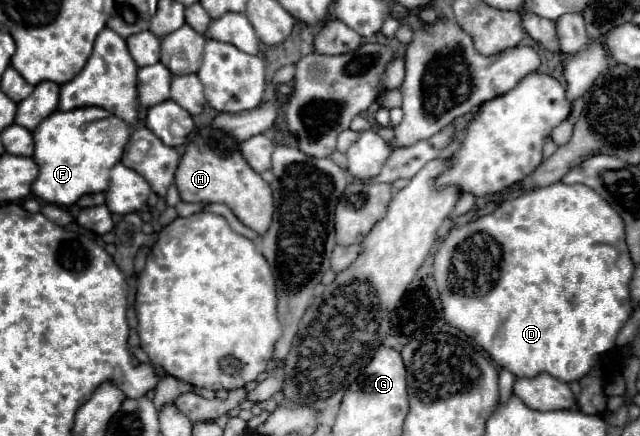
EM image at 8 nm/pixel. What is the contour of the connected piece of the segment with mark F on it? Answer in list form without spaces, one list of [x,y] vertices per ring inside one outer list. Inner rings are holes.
[[[76,108],[70,112],[56,110],[34,130],[34,162],[40,168],[38,178],[32,184],[32,192],[42,200],[58,206],[70,206],[84,194],[106,192],[110,182],[110,168],[120,162],[130,130],[114,114],[102,108]]]

